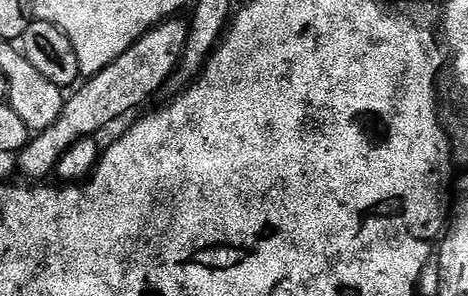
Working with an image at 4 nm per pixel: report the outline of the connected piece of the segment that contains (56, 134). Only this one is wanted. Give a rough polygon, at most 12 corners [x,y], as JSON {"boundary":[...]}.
{"boundary":[[163,19],[65,100],[17,152],[49,180],[76,141],[148,102],[182,61],[190,25]]}

